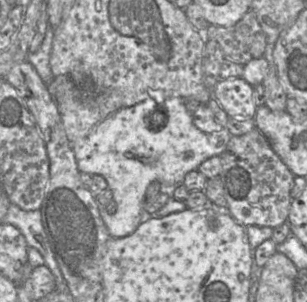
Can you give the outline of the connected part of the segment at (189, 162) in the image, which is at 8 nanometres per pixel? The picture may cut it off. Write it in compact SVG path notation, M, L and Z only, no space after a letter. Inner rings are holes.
M151 97L116 111L94 126L85 138L72 144L78 170L90 175L102 175L112 191L117 211L109 215L105 207L100 208L101 217L112 238L132 234L146 218L143 202L151 182L159 181L166 189L172 189L182 184L188 172L197 170L202 162L220 156L226 149L232 136L228 128L204 133L193 124L192 114L185 108L181 97ZM156 111L162 111L166 115L165 123L153 129L149 118Z

